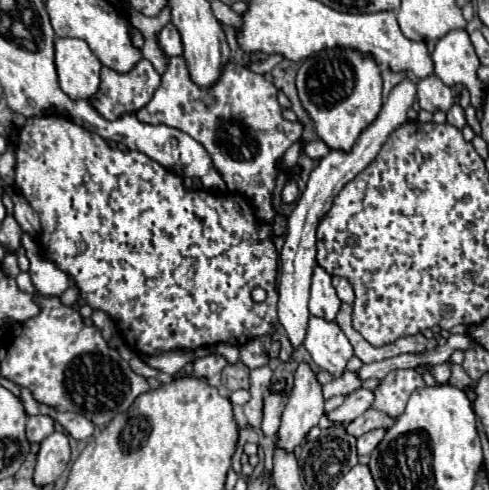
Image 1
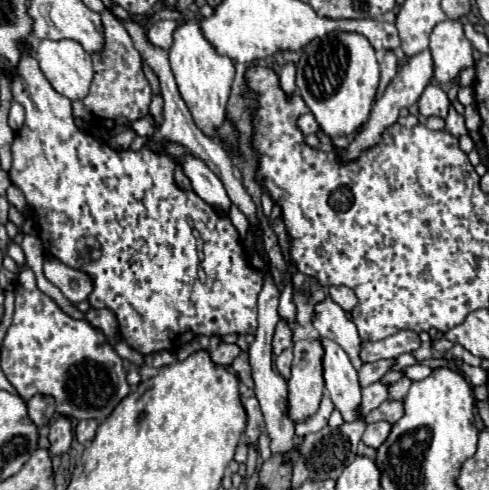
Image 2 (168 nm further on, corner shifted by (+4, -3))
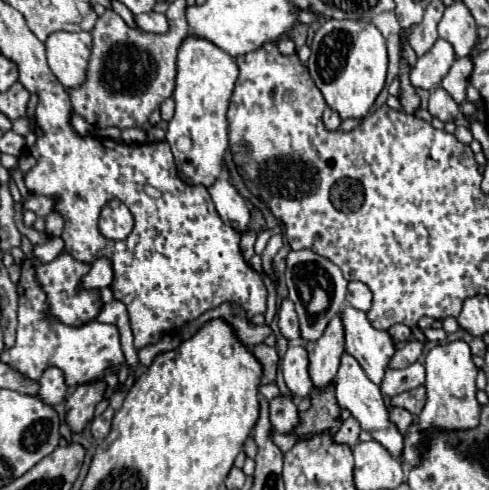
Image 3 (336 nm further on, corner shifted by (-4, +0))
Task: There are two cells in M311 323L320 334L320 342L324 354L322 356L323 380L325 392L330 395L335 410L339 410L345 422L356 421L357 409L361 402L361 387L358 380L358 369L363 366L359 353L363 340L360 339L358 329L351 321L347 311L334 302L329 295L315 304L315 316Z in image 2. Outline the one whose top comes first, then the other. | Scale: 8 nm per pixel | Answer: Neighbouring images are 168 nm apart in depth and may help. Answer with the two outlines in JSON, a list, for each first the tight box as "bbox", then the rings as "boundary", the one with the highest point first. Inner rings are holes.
[{"bbox":[311,295,363,371],"boundary":[[[329,295],[315,304],[315,316],[311,323],[320,337],[334,340],[348,353],[349,360],[357,371],[363,366],[359,357],[363,340],[360,339],[358,329],[347,311],[336,304]]]},{"bbox":[320,337,361,422],"boundary":[[[320,337],[324,354],[322,356],[323,380],[325,392],[330,395],[334,403],[335,410],[339,410],[345,422],[356,421],[357,409],[361,402],[361,387],[358,380],[358,371],[354,368],[352,361],[349,360],[348,353],[340,347],[334,340]]]}]

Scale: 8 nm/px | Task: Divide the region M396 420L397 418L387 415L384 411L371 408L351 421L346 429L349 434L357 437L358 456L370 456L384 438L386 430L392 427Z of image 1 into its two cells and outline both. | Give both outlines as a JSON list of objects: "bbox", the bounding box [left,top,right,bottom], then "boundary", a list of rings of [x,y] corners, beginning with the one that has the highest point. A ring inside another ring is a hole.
[{"bbox":[346,409,397,437],"boundary":[[[368,409],[363,415],[351,421],[348,426],[346,426],[347,432],[354,437],[360,437],[364,433],[369,433],[370,431],[378,428],[384,428],[388,430],[389,427],[394,425],[397,418],[387,415],[384,411],[378,409]]]},{"bbox":[357,428,386,456],"boundary":[[[378,428],[370,431],[369,433],[364,433],[364,435],[357,437],[357,452],[358,456],[364,456],[372,453],[378,443],[384,438],[386,430],[384,428]]]}]

